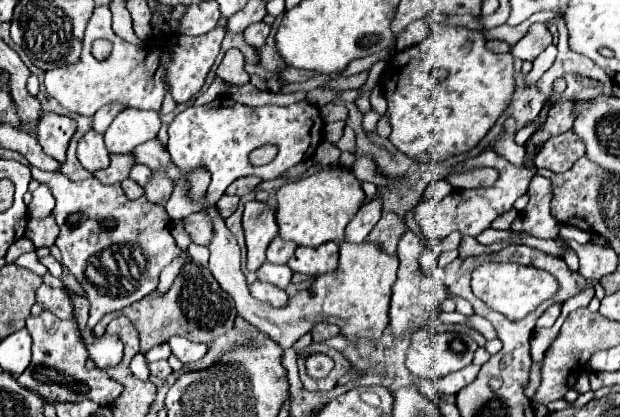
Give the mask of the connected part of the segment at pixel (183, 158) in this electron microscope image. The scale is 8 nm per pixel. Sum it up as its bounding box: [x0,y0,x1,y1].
[166,95,324,221]

